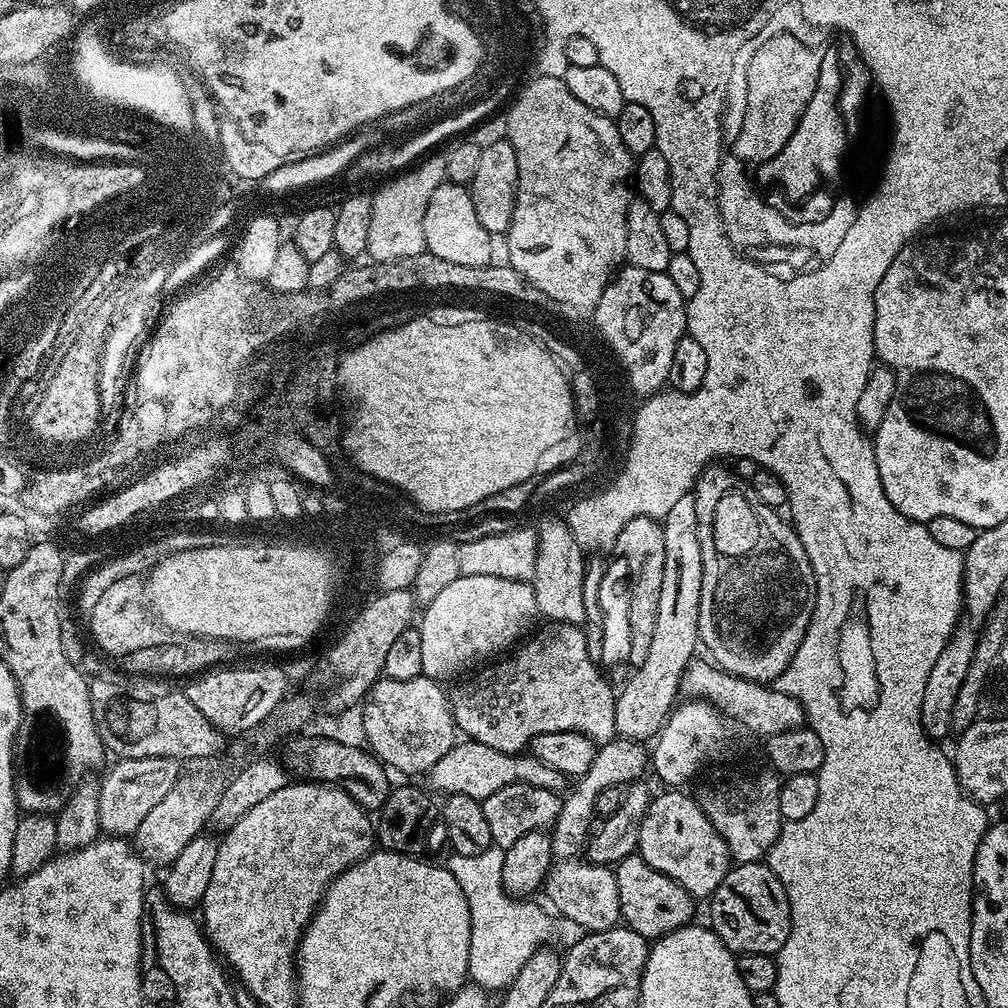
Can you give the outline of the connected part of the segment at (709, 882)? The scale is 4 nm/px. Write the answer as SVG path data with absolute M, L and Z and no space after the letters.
M664 790L664 793L653 795L650 806L646 810L646 818L642 818L642 834L640 835L640 847L638 855L645 860L654 870L666 874L666 878L674 878L682 890L686 890L694 898L710 898L714 890L726 878L730 867L730 857L726 842L722 842L722 834L714 830L710 818L700 808L699 799L690 797L684 790Z

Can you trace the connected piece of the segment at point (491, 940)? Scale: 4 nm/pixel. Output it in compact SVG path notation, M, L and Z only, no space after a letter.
M491 847L476 855L451 853L446 867L466 897L470 911L468 977L485 990L501 991L516 979L522 966L554 936L554 922L534 900L511 897L502 886L504 851Z

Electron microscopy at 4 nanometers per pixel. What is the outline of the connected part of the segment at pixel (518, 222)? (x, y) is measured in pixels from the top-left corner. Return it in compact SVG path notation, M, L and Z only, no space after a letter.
M559 75L540 76L520 90L511 101L506 132L506 138L514 146L514 158L518 158L518 186L514 218L506 233L506 260L514 270L520 268L532 277L544 291L567 301L573 313L591 313L598 298L602 298L604 287L628 255L626 234L628 203L634 199L630 187L634 158L626 146L622 146L622 138L618 138L615 119L590 110L590 106L582 106L582 102L566 90Z

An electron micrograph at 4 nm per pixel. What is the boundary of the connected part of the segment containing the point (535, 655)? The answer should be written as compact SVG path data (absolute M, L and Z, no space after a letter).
M548 622L543 626L545 628L541 632L533 631L519 647L509 651L503 658L461 679L457 683L461 684L450 692L448 705L452 708L452 721L467 739L494 746L494 750L499 752L520 754L531 745L535 736L547 732L615 733L616 692L608 685L601 665L590 658L584 637L585 629L555 622Z

